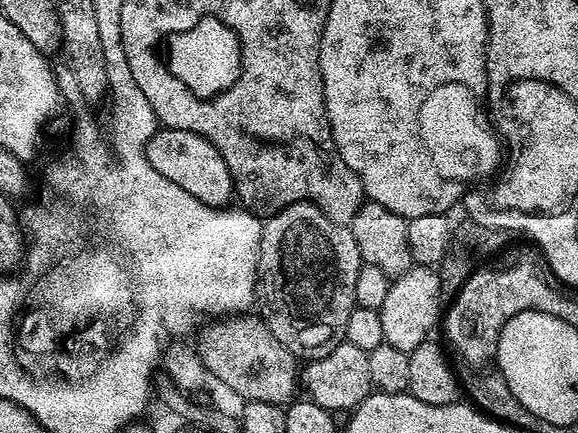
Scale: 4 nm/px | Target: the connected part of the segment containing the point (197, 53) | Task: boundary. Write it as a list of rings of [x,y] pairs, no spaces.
[[[210,19],[200,23],[196,29],[178,29],[178,33],[168,33],[158,45],[156,59],[162,69],[180,83],[188,101],[214,105],[236,87],[236,45],[232,35],[226,31],[224,19]]]

